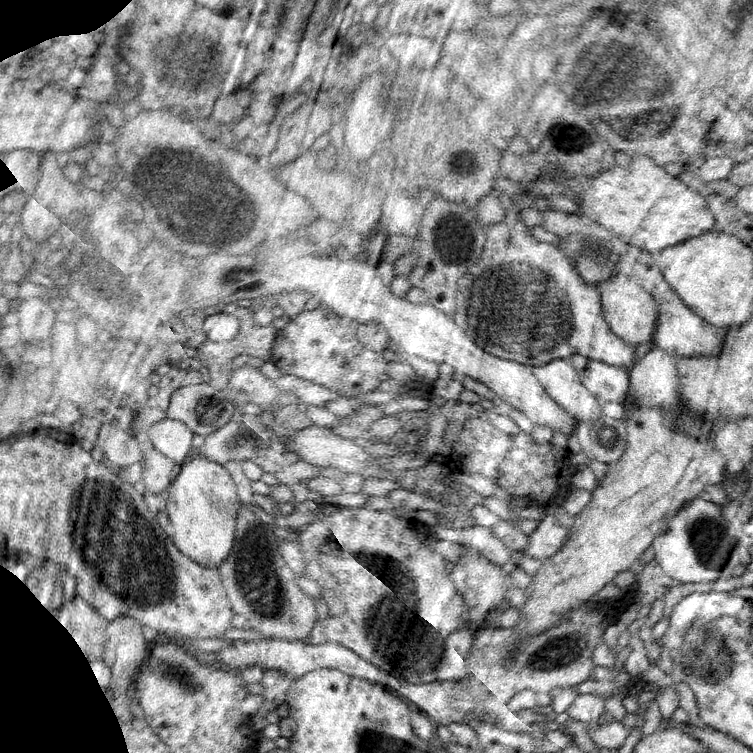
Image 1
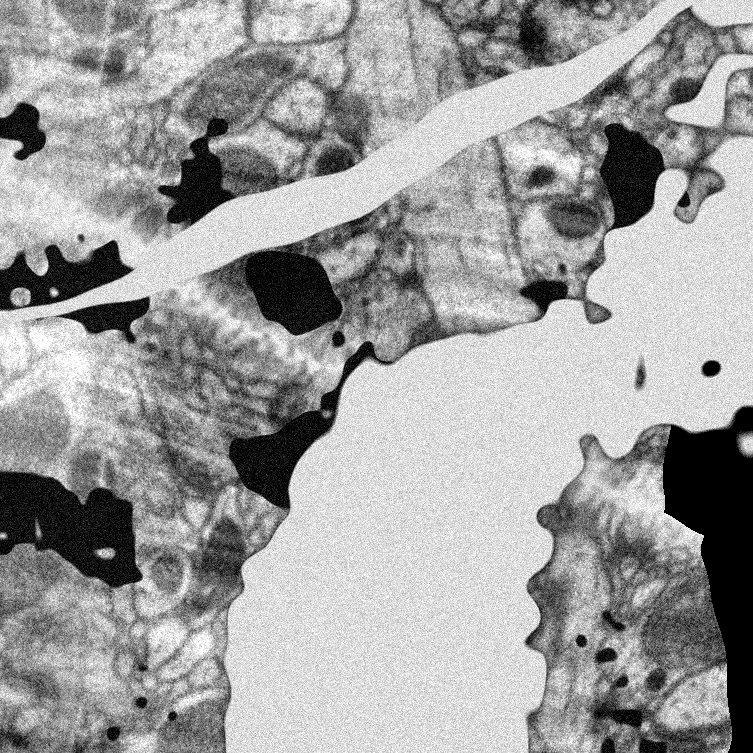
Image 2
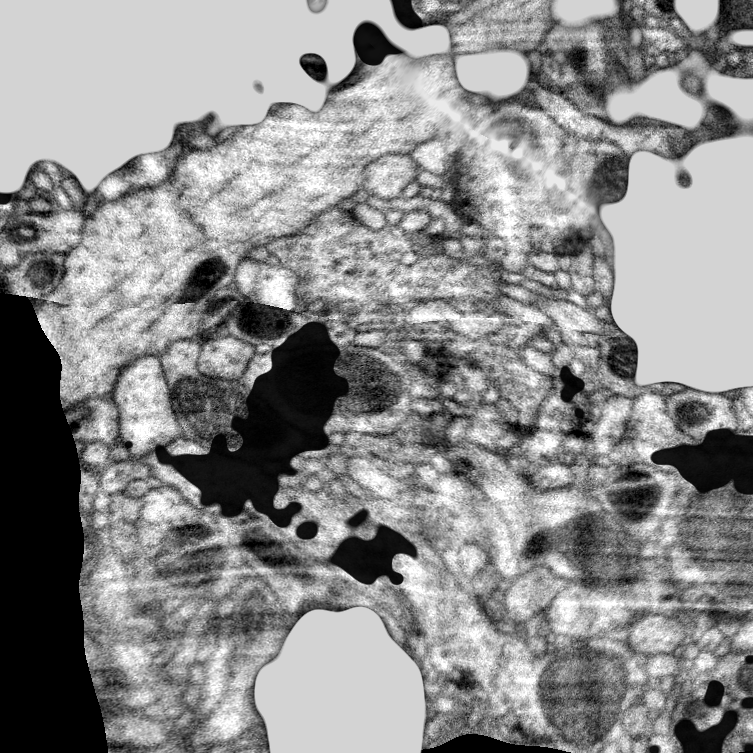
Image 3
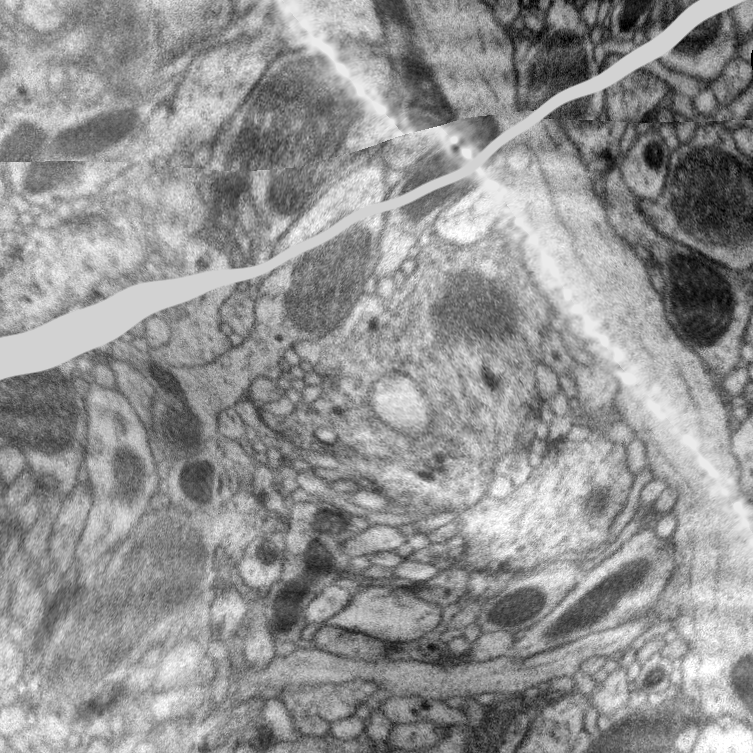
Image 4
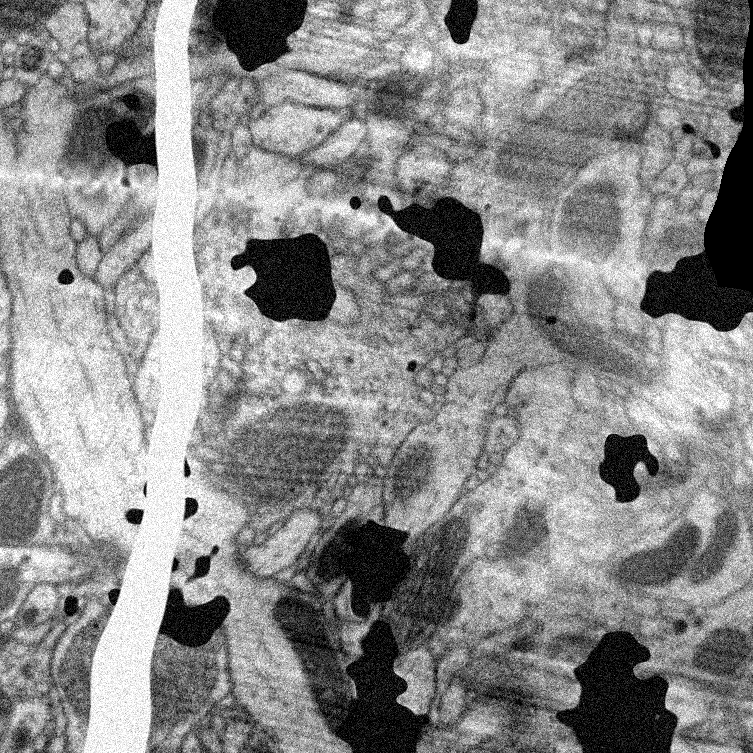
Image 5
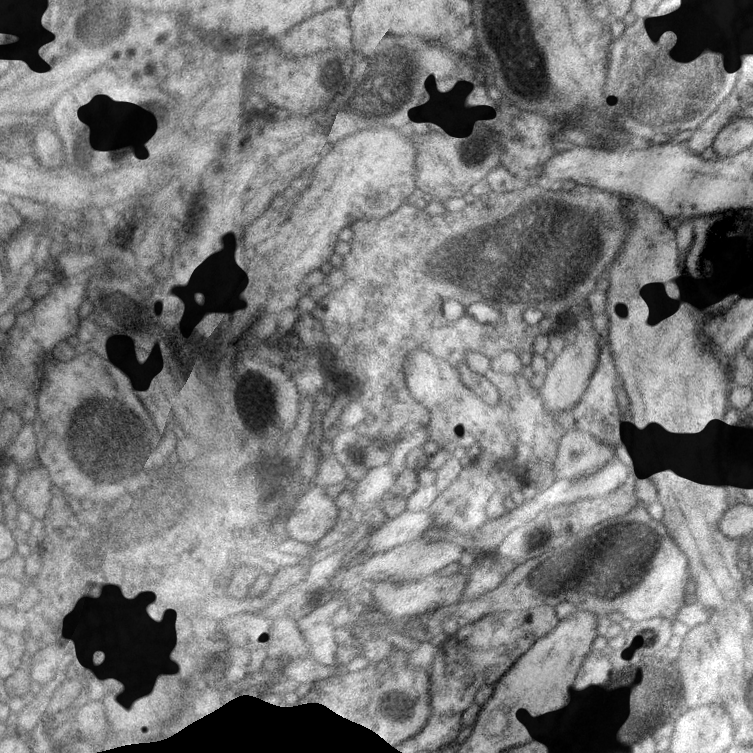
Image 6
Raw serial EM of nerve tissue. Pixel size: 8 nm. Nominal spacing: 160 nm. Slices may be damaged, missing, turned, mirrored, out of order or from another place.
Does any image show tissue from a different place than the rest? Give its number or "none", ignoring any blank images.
none

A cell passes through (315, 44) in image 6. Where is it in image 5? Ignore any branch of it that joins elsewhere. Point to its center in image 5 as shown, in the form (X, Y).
(454, 659)

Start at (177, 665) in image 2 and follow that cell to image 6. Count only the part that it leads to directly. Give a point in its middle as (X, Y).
(408, 527)

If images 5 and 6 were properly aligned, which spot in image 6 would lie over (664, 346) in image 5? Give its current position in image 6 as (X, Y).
(69, 317)

